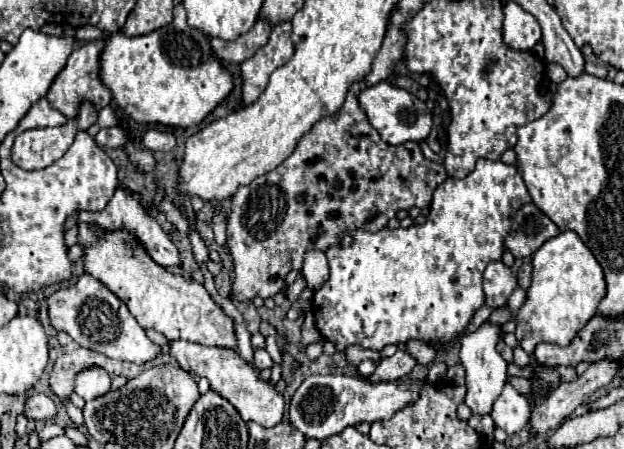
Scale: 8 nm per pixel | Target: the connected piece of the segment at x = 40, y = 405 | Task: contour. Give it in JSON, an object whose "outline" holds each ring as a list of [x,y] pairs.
{"outline":[[[32,392],[24,402],[24,416],[34,420],[50,420],[56,416],[56,404],[46,394]]]}

